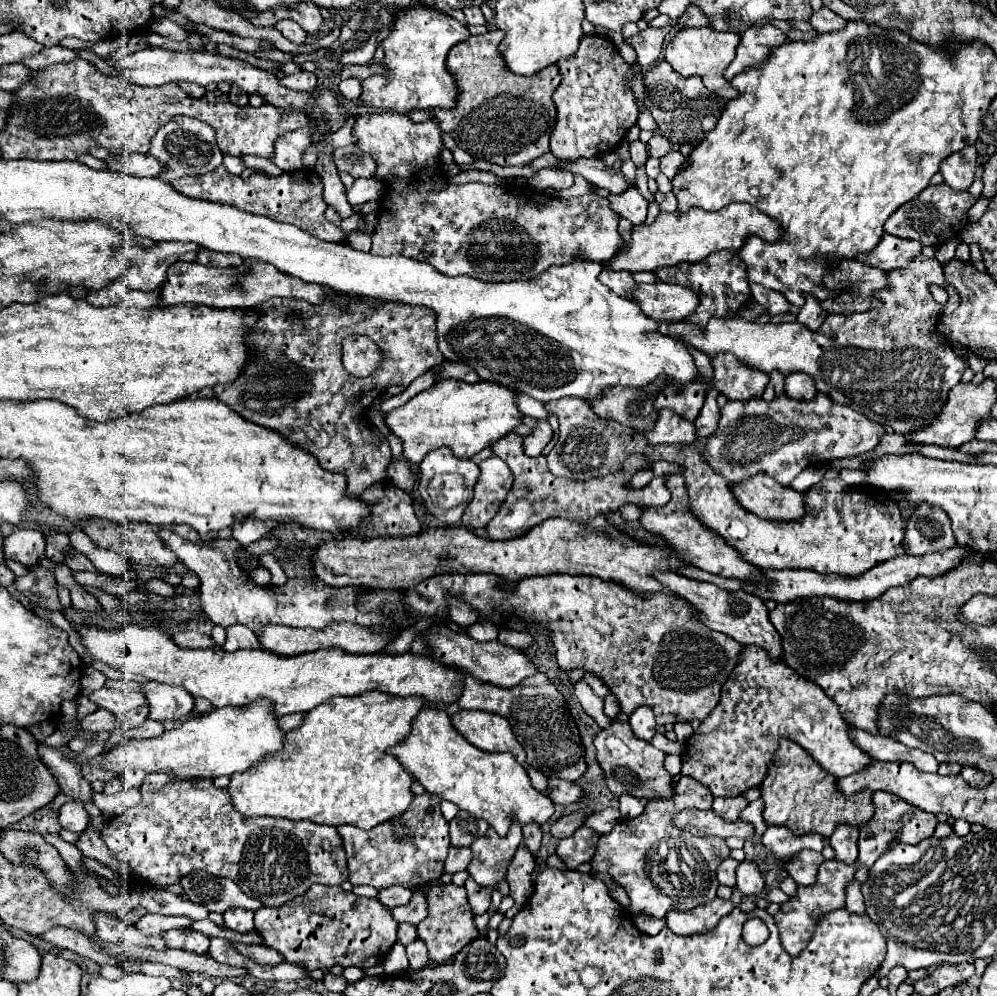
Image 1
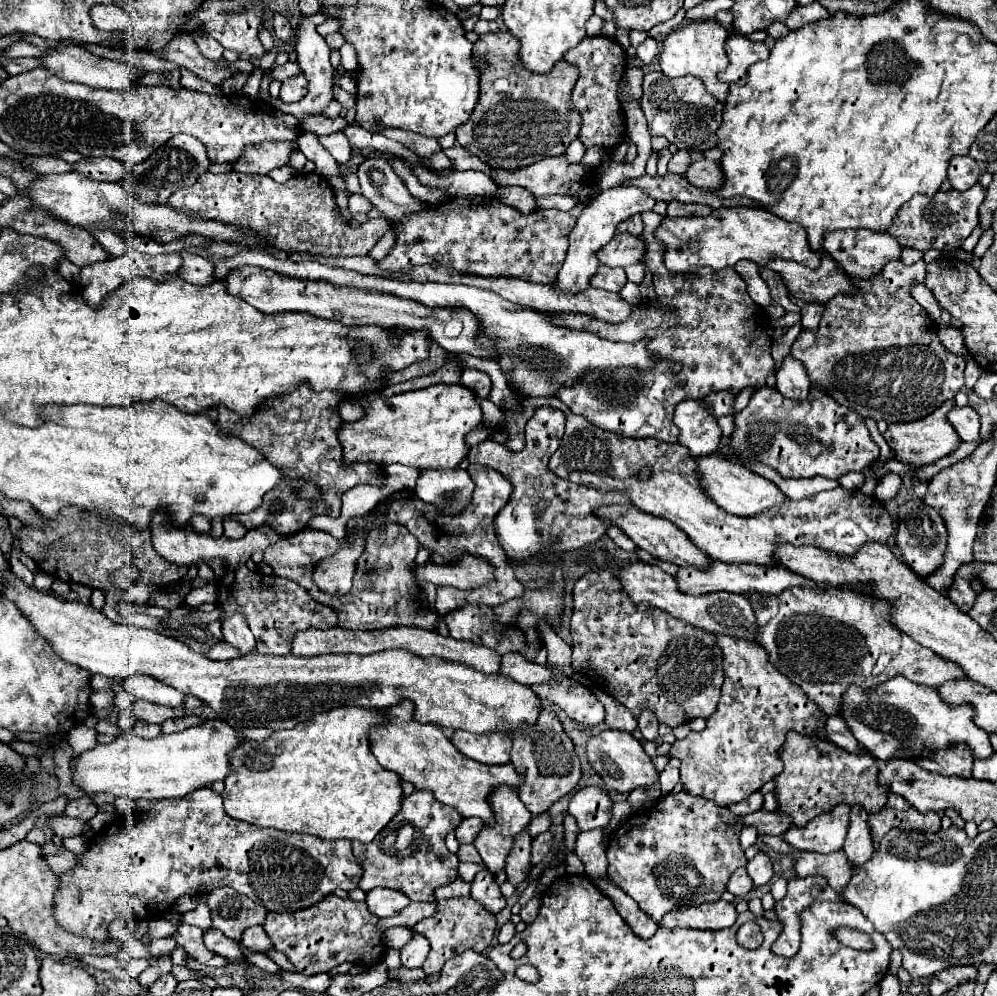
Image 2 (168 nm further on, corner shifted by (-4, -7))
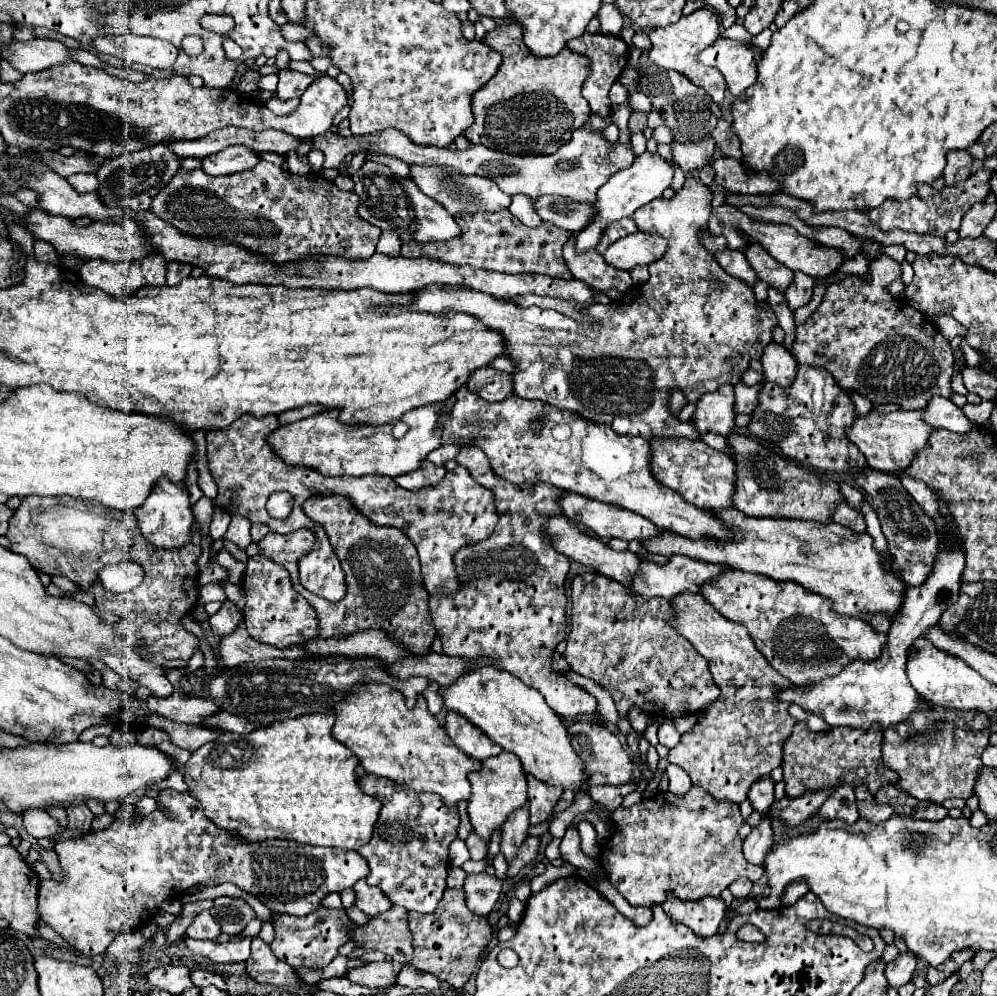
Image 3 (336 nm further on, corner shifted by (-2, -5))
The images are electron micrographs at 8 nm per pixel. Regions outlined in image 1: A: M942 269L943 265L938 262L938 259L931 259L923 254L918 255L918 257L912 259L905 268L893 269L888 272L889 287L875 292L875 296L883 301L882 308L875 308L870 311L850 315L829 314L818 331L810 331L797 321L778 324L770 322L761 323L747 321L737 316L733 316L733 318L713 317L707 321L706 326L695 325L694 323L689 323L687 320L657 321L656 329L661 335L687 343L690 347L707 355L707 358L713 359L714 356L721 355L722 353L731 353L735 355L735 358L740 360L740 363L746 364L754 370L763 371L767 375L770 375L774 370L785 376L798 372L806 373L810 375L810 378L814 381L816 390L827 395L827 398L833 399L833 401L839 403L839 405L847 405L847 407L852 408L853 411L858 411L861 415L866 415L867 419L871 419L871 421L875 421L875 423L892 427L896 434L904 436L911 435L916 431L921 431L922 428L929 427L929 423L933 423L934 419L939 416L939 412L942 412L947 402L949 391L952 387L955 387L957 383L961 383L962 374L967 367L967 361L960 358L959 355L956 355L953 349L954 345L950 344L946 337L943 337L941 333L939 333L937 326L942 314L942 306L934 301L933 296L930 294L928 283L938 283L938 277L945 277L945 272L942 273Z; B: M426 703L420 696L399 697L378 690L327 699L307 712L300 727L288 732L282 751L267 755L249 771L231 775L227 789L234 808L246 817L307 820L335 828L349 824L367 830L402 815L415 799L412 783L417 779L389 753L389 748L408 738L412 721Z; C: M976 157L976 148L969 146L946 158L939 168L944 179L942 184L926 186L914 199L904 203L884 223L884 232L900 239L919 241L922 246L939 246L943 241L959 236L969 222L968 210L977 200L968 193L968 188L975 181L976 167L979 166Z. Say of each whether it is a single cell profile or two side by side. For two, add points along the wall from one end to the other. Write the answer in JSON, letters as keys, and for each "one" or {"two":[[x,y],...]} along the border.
{"A":"one","B":"one","C":{"two":[[942,182],[945,182],[953,190],[967,191]]}}

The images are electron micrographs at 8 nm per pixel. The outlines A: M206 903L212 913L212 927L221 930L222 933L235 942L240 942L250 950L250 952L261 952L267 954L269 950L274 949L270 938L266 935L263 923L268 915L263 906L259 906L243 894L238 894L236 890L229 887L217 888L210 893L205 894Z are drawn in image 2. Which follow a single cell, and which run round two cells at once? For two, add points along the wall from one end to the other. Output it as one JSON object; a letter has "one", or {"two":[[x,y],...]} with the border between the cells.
{"A":{"two":[[262,925],[250,926],[240,936],[240,939]]}}

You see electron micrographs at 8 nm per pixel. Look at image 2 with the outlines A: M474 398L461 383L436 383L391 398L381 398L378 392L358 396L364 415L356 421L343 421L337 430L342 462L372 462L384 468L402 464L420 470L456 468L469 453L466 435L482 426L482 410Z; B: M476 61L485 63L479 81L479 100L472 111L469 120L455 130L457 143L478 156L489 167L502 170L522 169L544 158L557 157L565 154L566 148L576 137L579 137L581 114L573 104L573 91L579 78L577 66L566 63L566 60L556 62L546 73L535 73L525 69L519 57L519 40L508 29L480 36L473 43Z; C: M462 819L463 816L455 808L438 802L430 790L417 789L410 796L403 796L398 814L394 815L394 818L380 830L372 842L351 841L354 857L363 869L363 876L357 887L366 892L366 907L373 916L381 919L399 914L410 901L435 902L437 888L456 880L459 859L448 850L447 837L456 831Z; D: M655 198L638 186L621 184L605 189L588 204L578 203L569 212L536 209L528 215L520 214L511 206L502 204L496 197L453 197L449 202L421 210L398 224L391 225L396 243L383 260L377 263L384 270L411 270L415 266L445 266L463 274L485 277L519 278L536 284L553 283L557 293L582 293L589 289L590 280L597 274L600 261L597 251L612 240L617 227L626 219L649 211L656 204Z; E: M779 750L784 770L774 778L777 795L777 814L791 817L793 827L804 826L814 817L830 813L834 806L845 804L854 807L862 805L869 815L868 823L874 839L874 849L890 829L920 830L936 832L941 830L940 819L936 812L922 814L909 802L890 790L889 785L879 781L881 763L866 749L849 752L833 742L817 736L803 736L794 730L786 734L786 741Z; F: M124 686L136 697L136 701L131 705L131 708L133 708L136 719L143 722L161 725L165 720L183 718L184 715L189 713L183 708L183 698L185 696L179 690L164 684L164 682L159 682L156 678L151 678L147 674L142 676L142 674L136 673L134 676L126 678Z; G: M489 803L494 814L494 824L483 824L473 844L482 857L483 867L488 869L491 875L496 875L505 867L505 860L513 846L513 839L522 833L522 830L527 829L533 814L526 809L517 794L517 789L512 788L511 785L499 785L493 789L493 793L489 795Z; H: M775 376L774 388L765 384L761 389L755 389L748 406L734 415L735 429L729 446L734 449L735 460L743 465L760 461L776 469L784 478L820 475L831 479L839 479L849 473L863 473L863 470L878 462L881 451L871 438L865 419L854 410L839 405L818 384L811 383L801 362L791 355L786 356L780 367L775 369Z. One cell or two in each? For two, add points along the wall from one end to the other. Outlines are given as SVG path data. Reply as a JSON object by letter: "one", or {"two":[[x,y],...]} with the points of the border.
{"A":"one","B":"one","C":{"two":[[366,892],[377,886],[390,887],[397,889],[411,900]]},"D":{"two":[[585,205],[569,231],[565,258],[553,283]]},"E":{"two":[[890,790],[887,793],[885,803],[879,811],[869,815]]},"F":{"two":[[136,699],[145,699],[169,707],[182,707]]},"G":"one","H":{"two":[[811,383],[807,396],[803,399],[785,397],[774,387]]}}

